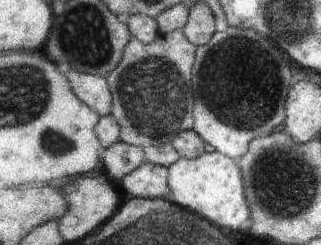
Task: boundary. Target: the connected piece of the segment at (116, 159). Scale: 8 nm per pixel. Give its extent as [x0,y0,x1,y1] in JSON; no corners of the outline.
[103,140,147,185]

